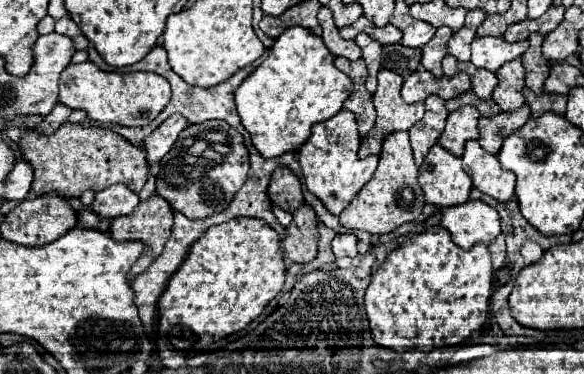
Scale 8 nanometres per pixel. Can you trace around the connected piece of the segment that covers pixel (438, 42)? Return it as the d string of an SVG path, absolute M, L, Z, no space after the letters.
M438 27L434 37L424 45L422 49L422 65L428 69L434 77L444 75L442 73L442 57L446 55L446 43L452 35L452 29L448 27Z

